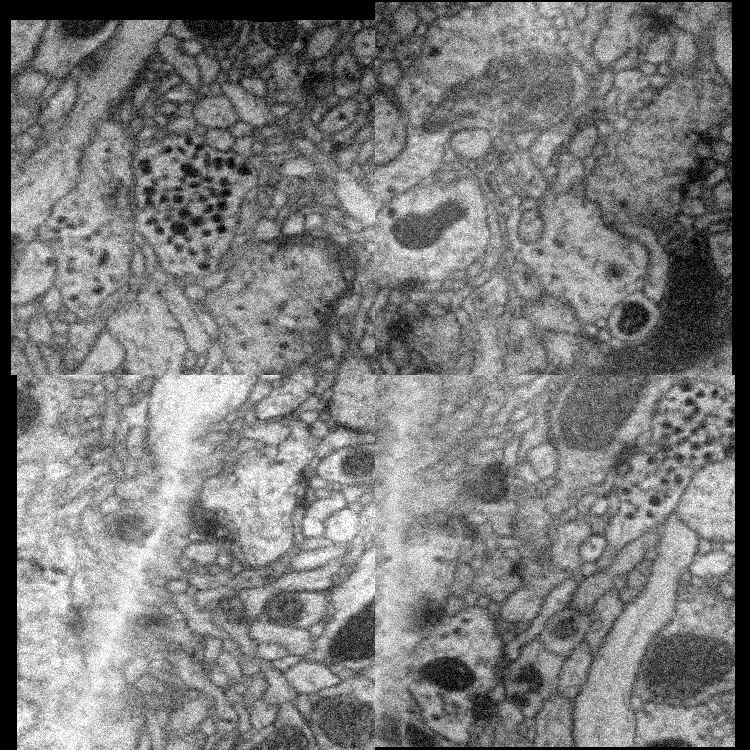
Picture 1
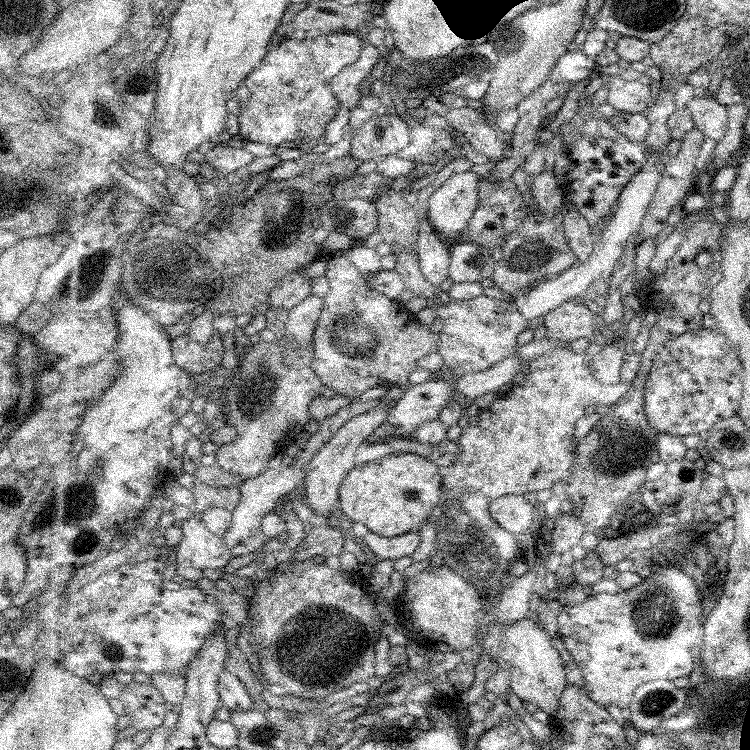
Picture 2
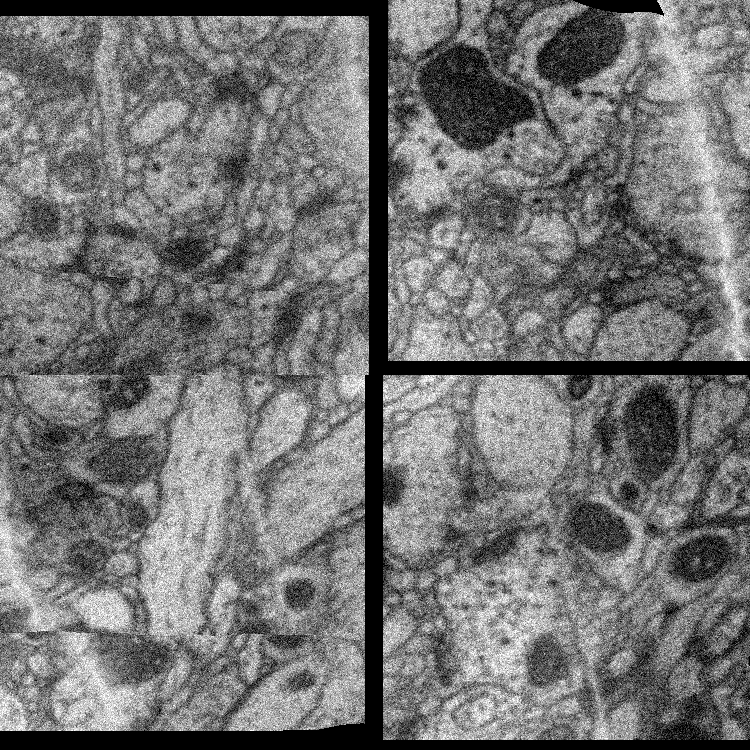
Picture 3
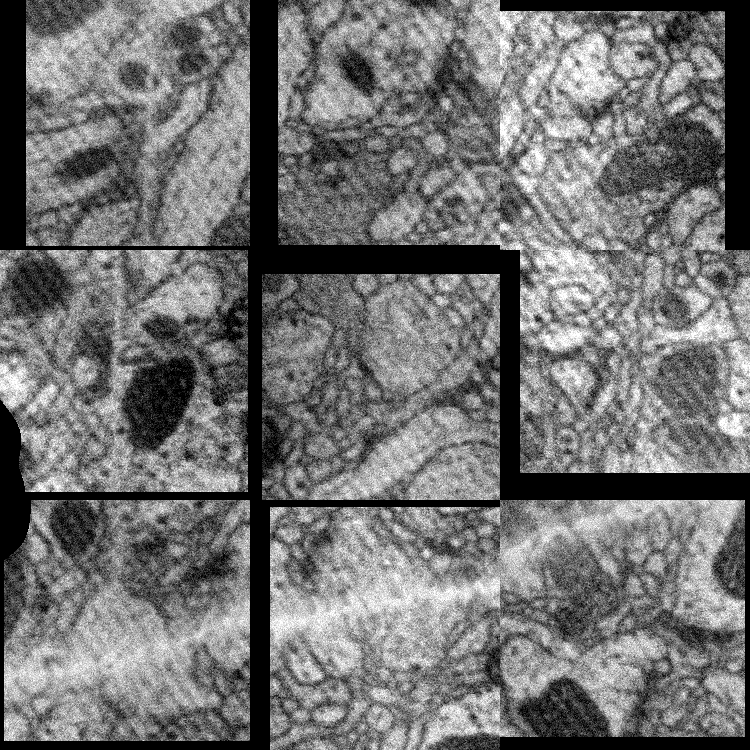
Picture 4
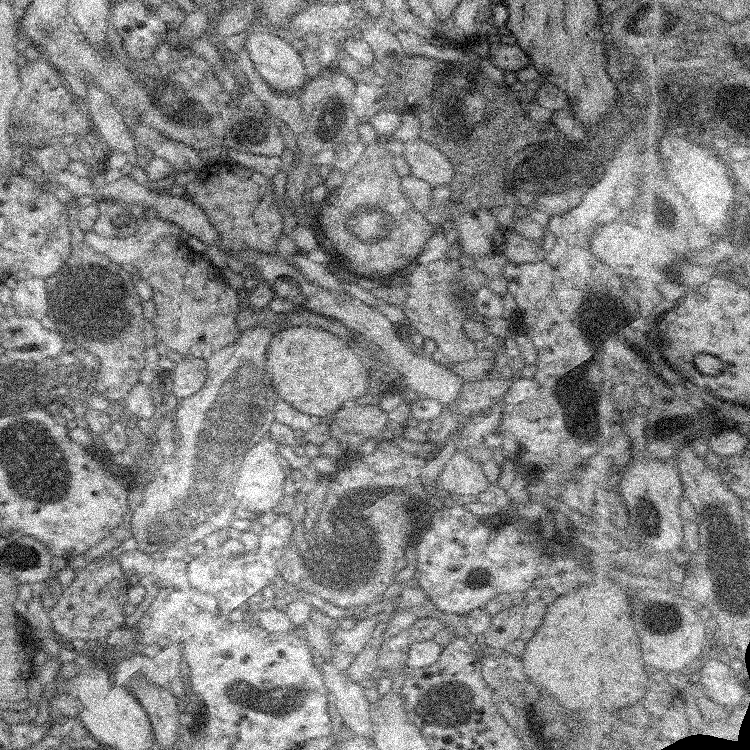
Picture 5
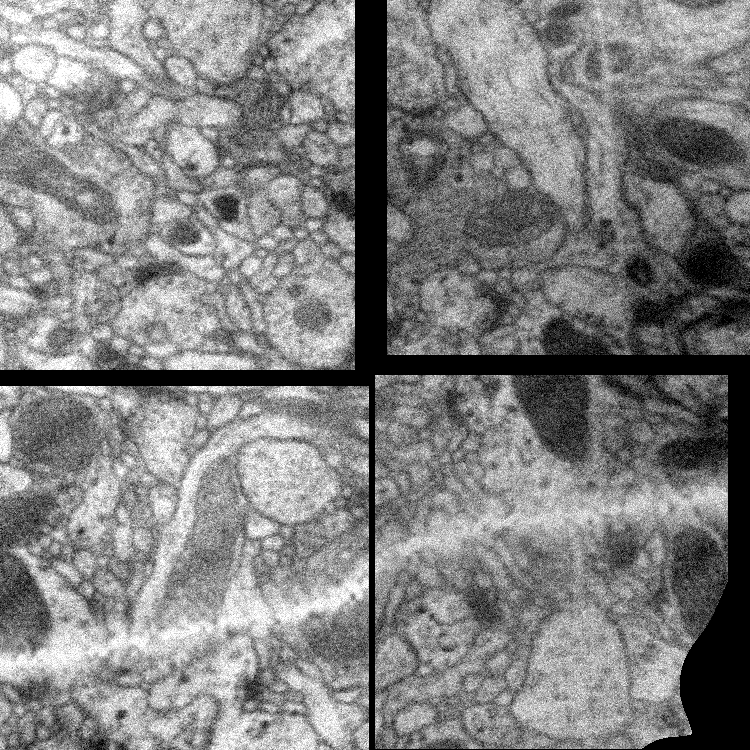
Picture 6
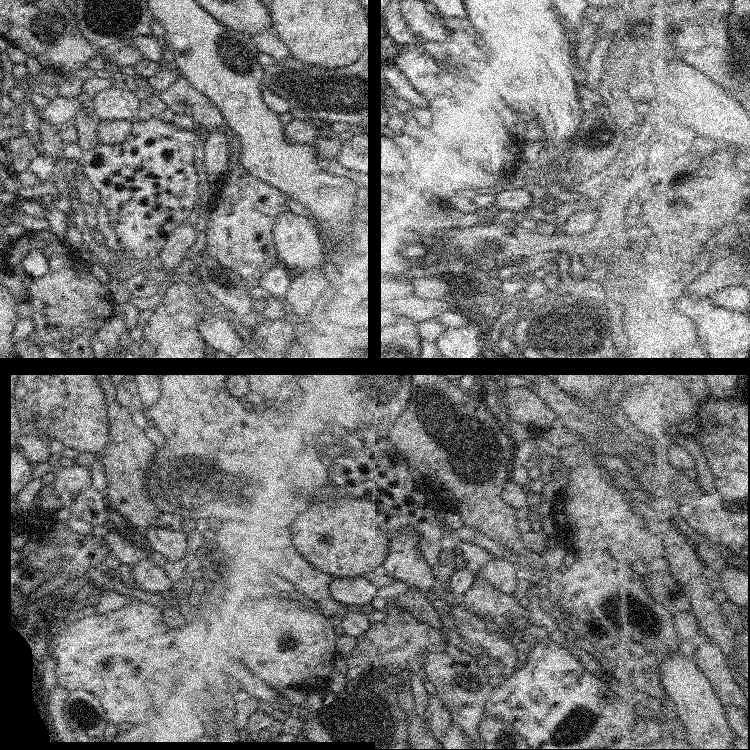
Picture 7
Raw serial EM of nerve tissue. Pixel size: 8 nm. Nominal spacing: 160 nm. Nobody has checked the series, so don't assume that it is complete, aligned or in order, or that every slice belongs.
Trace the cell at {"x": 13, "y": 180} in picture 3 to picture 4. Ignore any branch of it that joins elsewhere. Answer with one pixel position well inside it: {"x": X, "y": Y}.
{"x": 718, "y": 326}

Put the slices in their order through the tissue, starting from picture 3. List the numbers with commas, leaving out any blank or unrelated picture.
3, 4, 6, 5, 2, 7, 1

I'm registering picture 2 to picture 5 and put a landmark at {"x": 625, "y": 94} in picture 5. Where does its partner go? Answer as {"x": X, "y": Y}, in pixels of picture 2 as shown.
{"x": 109, "y": 186}

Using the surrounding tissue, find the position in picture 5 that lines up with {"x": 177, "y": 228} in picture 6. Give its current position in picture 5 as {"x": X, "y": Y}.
{"x": 246, "y": 125}

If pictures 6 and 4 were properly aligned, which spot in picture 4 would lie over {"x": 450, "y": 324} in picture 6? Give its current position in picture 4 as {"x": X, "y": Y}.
{"x": 302, "y": 372}

